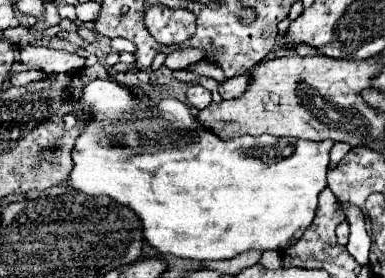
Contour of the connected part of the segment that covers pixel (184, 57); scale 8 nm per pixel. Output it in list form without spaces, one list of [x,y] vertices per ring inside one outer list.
[[[179,48],[179,50],[175,50],[175,52],[171,52],[167,56],[165,66],[169,70],[183,70],[189,64],[195,64],[195,62],[199,62],[203,58],[207,58],[205,50],[199,50],[199,48]]]

